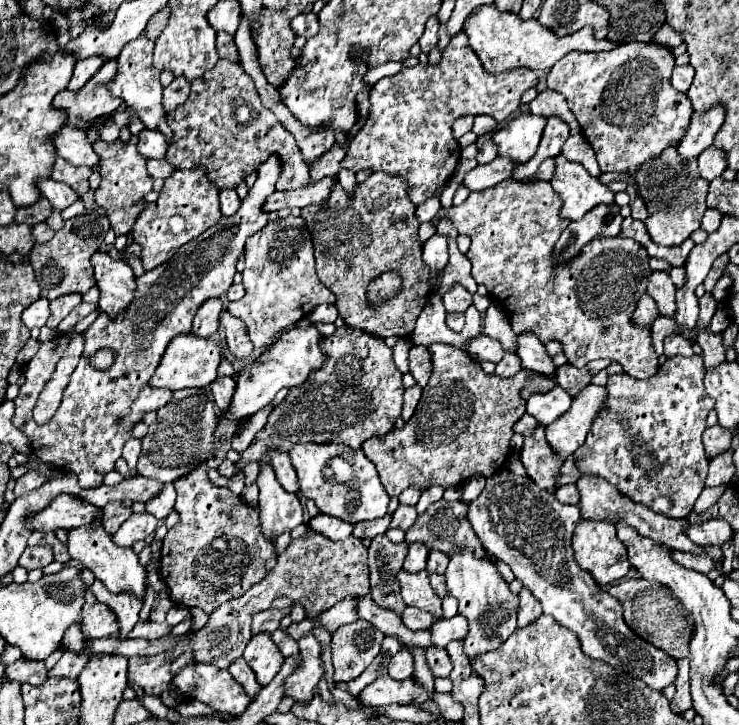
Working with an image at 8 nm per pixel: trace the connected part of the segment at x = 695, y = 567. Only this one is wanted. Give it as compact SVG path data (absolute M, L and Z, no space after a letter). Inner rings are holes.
M670 551L670 557L678 565L692 569L692 571L698 571L698 573L704 573L704 575L708 575L714 567L714 561L708 555L690 555L690 553L682 553L682 551Z

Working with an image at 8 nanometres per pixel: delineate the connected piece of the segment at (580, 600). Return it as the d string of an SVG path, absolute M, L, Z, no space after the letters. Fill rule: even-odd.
M500 471L486 479L482 495L468 505L468 519L484 549L512 569L516 579L542 603L546 615L552 615L560 625L576 633L588 657L600 659L616 669L636 671L652 689L664 689L676 681L676 661L662 649L640 639L624 623L620 603L602 591L592 575L574 561L570 537L580 519L576 505L560 503L546 489L538 489L530 477Z

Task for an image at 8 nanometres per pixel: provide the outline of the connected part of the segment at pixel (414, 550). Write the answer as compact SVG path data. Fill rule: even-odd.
M410 543L408 545L408 555L404 559L402 569L410 571L410 573L422 571L422 569L426 569L426 559L428 559L426 545L422 545L422 543Z

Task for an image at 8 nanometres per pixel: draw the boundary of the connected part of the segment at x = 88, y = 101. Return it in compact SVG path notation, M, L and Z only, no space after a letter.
M109 59L81 90L73 92L65 89L54 97L53 107L68 113L66 125L83 128L84 124L102 115L114 113L114 109L122 103L118 97L112 97L108 89L108 81L114 81L114 71L116 59Z

